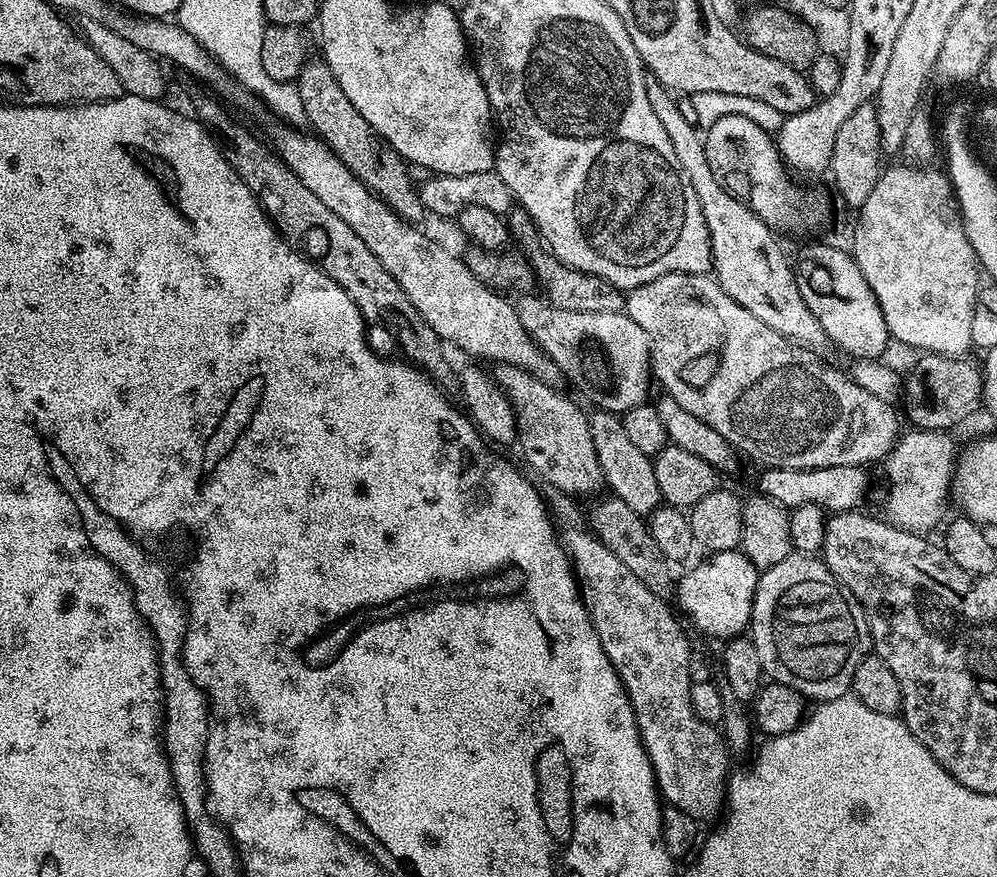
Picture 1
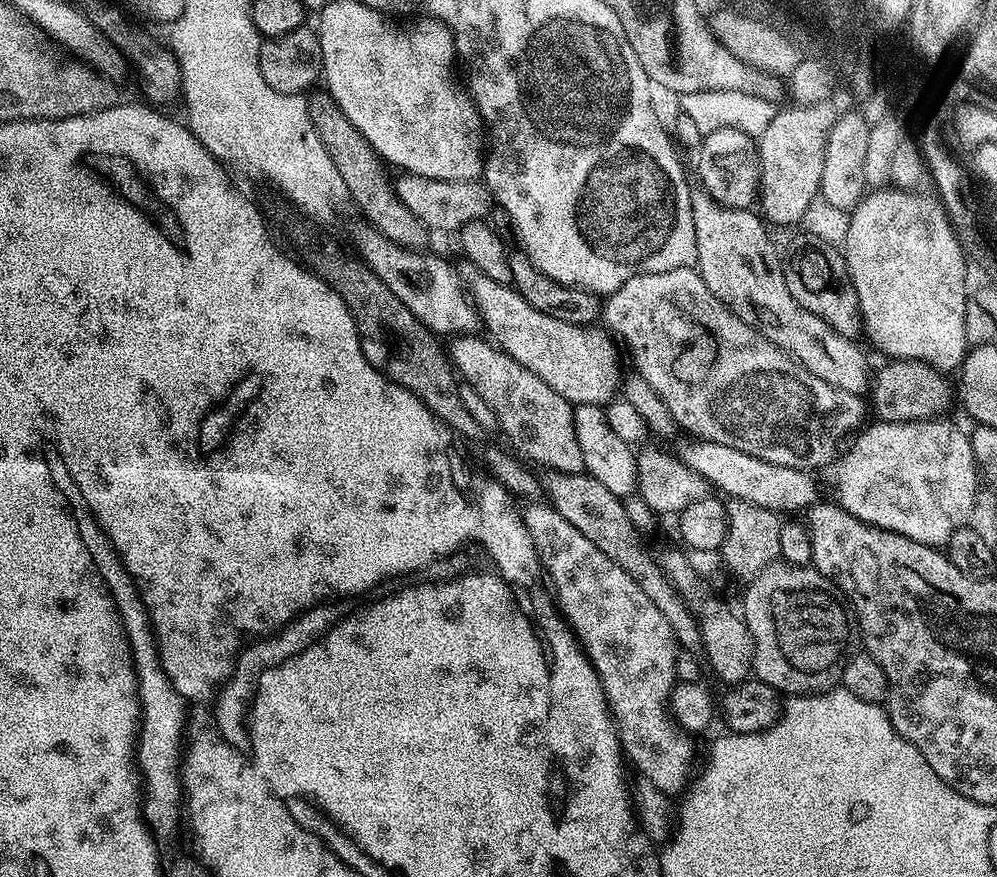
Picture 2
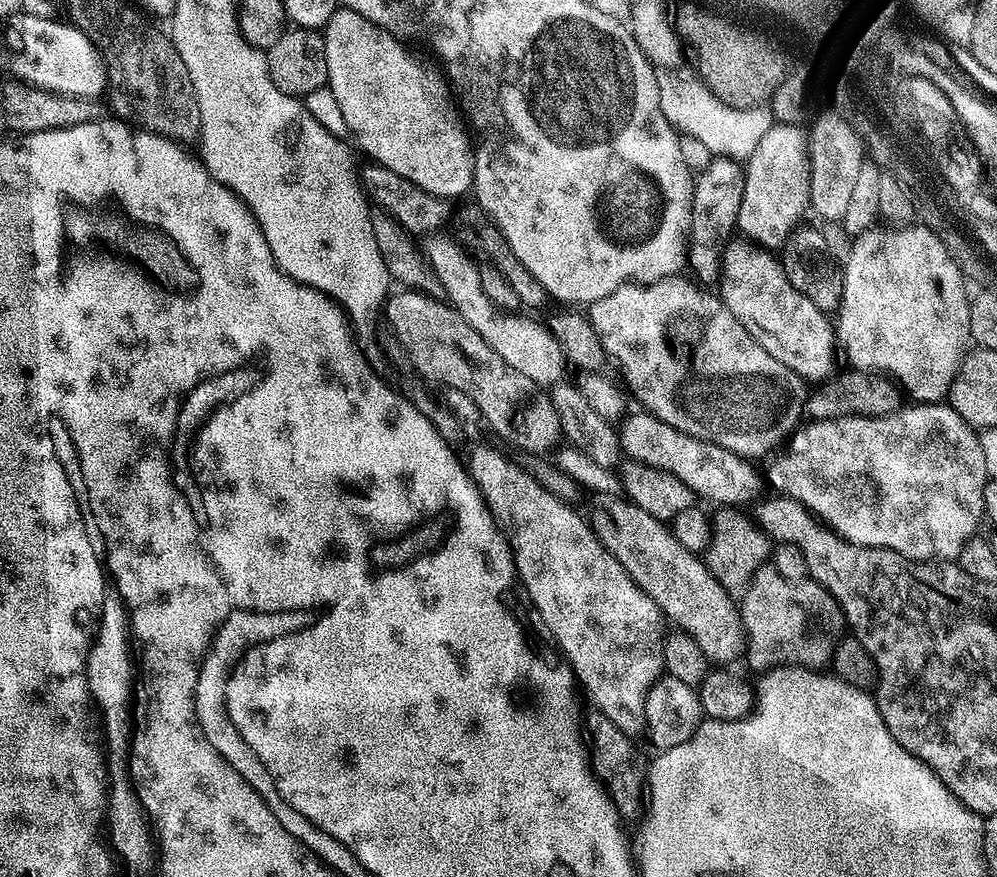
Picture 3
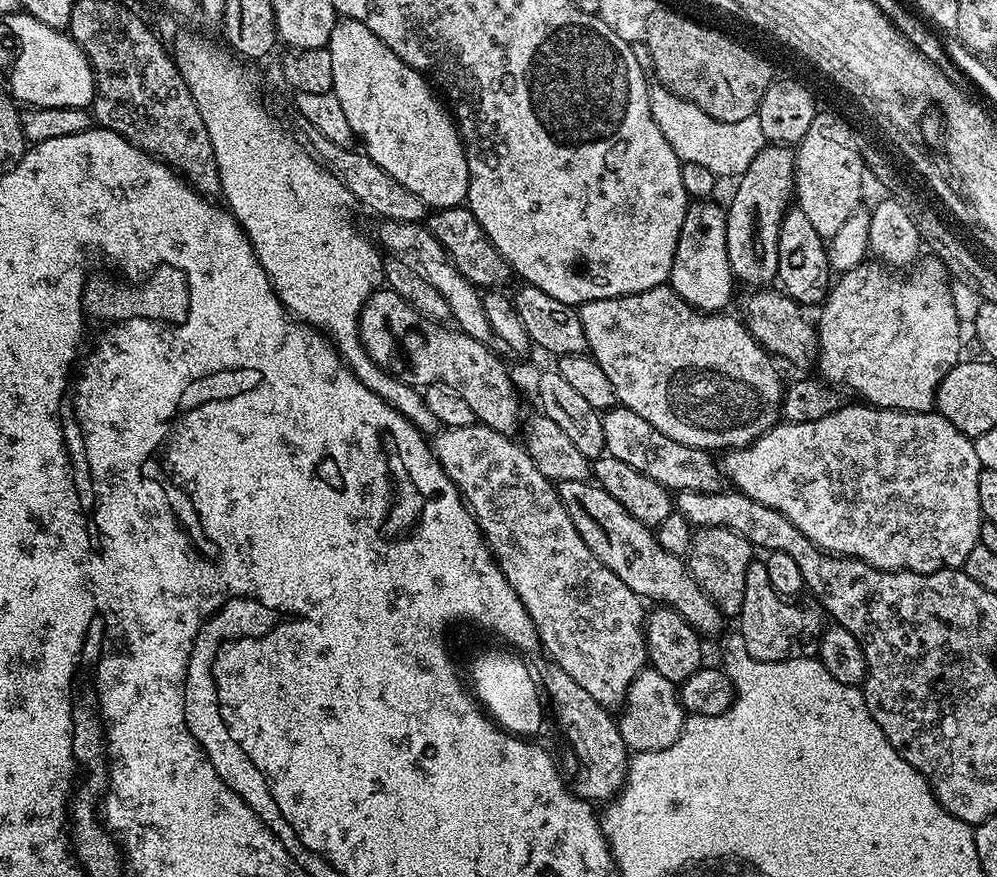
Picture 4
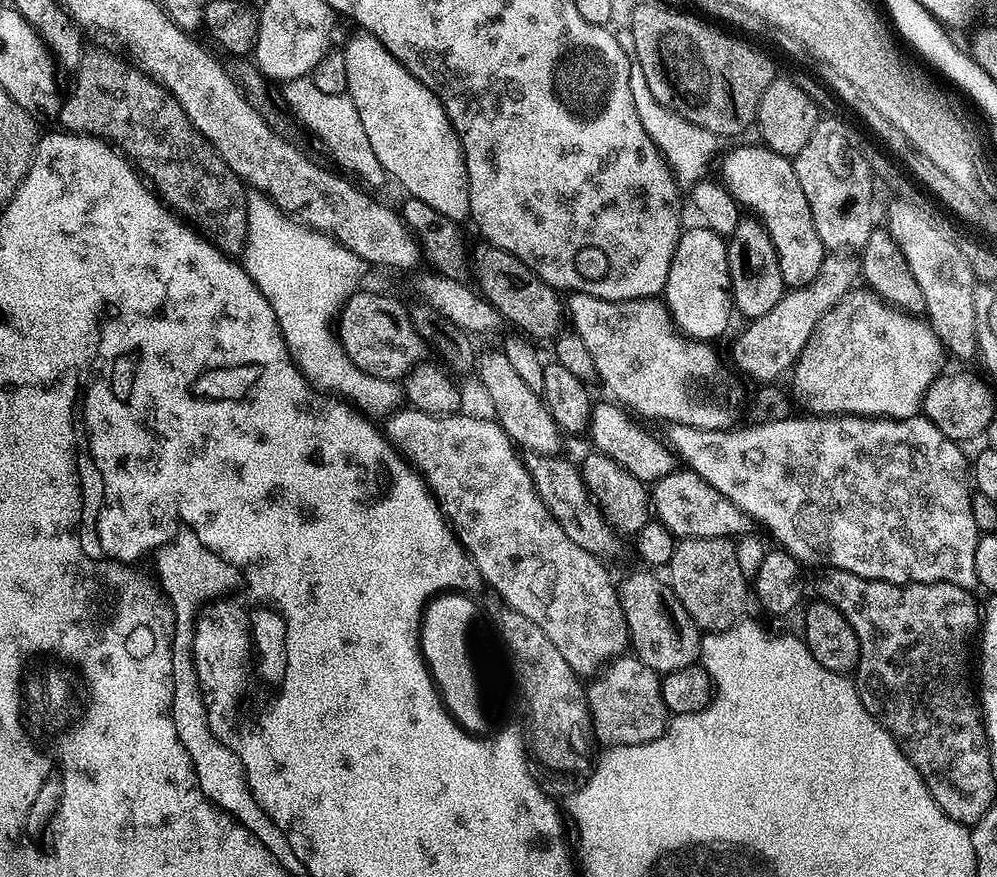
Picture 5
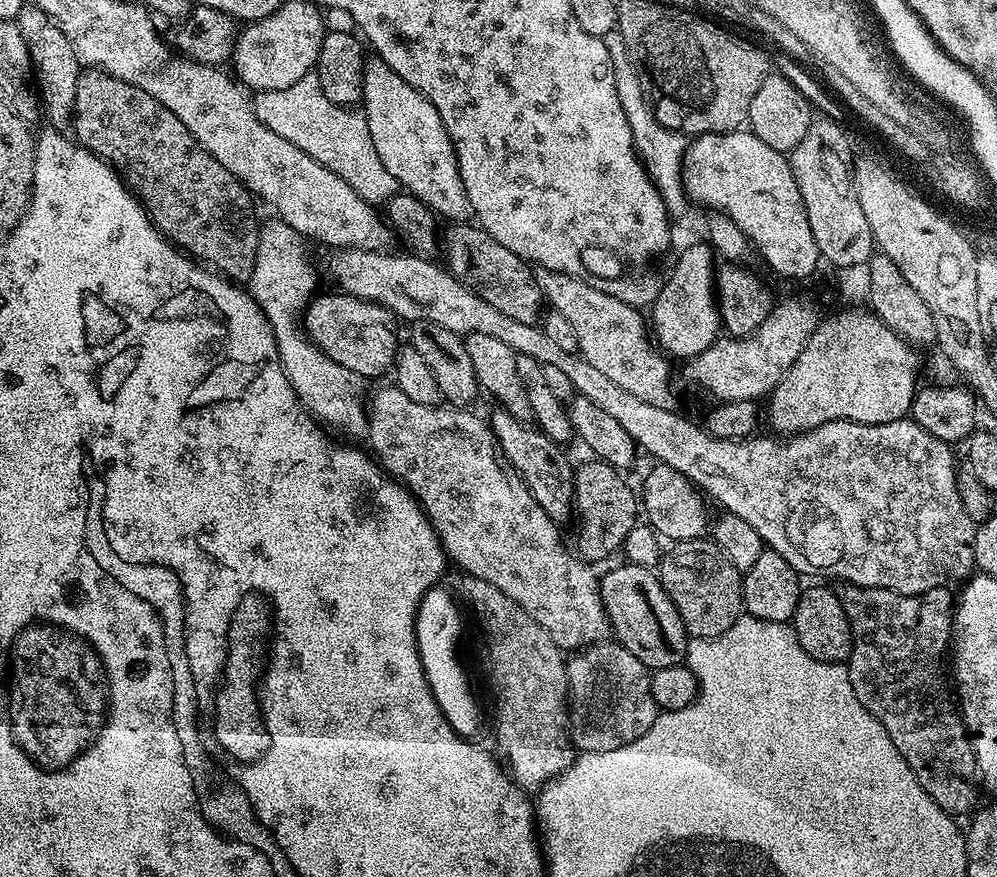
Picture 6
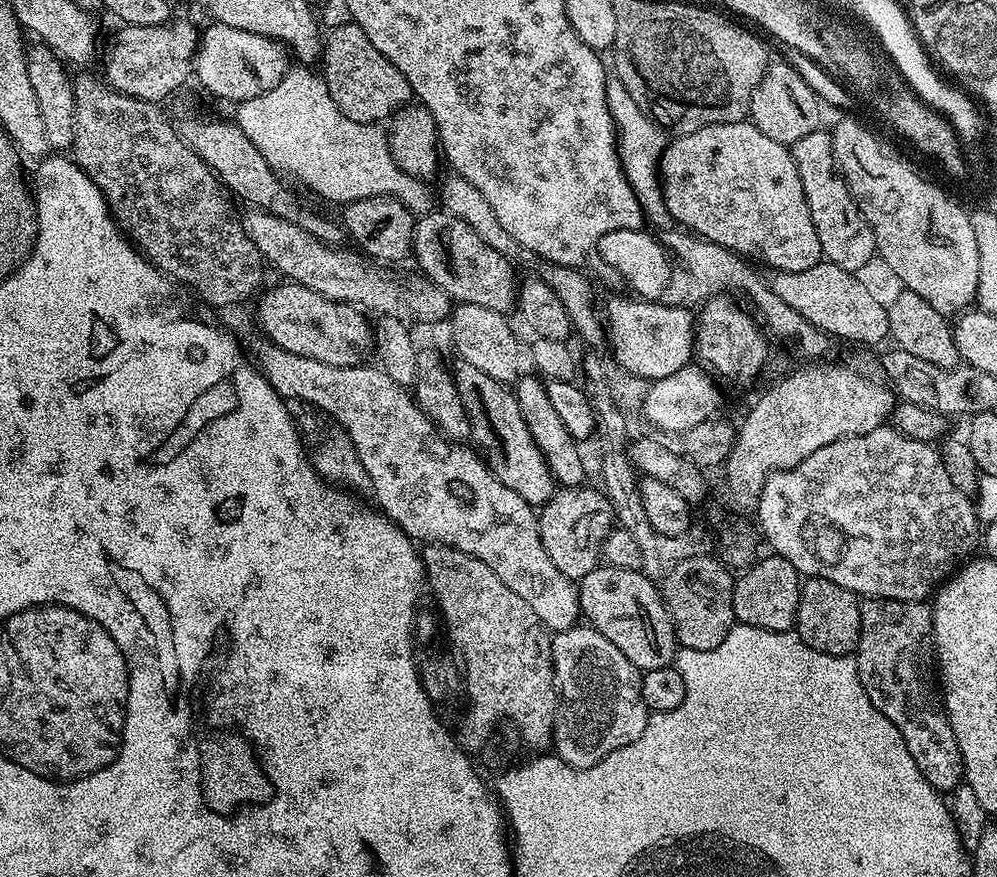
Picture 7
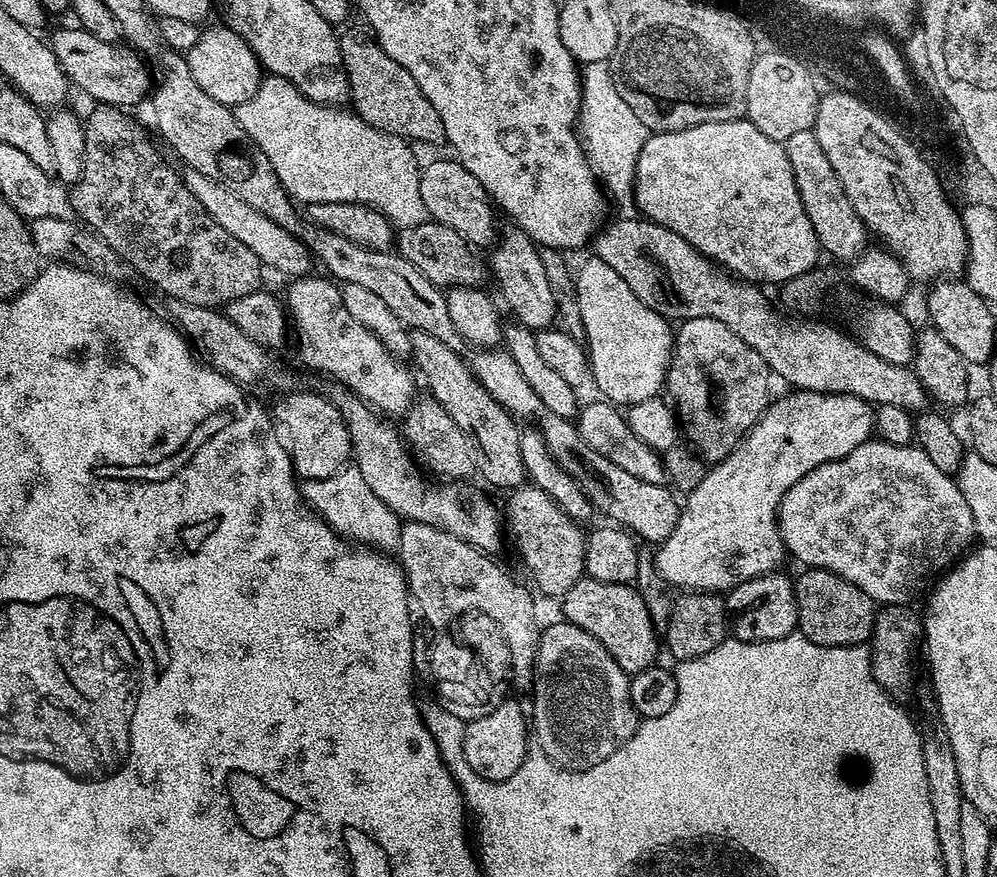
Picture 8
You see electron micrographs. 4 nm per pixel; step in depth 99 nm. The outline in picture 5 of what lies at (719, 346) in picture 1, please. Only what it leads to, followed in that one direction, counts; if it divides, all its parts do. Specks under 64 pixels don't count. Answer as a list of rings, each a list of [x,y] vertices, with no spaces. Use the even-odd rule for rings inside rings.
[[[573,292],[567,297],[566,312],[570,324],[576,327],[573,328],[575,335],[586,342],[586,350],[590,350],[590,358],[594,358],[599,383],[604,383],[617,396],[613,397],[637,417],[645,421],[665,420],[668,426],[680,424],[698,430],[728,430],[741,423],[746,412],[745,381],[724,365],[723,358],[709,341],[685,336],[672,321],[663,299],[599,300],[585,292]]]

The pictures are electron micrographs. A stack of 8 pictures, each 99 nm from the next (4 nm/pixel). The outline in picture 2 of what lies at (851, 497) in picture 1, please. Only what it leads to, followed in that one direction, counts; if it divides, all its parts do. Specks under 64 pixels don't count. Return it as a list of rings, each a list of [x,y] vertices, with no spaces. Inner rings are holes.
[[[699,438],[683,439],[675,441],[677,444],[676,448],[674,447],[674,455],[683,464],[690,466],[690,470],[702,474],[708,485],[725,497],[742,502],[754,502],[754,506],[766,506],[766,510],[781,514],[798,514],[794,512],[801,513],[817,503],[816,482],[811,471],[778,466],[774,462],[742,454],[742,450],[734,450],[734,446],[722,446],[722,442],[710,442]]]

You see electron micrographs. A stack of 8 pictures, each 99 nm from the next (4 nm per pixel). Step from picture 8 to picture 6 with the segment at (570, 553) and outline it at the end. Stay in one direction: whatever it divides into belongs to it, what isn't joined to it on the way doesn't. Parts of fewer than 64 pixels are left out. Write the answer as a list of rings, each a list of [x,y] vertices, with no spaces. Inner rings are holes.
[[[588,458],[584,465],[577,467],[574,472],[576,481],[576,499],[574,501],[574,516],[580,519],[580,537],[577,538],[575,547],[585,561],[604,560],[611,552],[619,553],[626,542],[626,534],[638,523],[638,496],[632,493],[632,488],[624,484],[624,480],[617,469],[611,468],[604,460]]]

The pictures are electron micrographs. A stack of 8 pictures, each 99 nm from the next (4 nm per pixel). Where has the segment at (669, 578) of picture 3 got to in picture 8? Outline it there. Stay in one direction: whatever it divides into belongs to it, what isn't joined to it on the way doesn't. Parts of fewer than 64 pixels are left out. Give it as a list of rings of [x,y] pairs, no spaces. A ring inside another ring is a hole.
[[[413,331],[411,337],[411,359],[416,360],[420,367],[430,394],[444,407],[446,414],[450,414],[450,418],[454,418],[454,422],[462,426],[464,433],[476,443],[476,448],[480,451],[479,475],[484,475],[496,488],[511,490],[521,487],[526,477],[522,466],[517,420],[493,398],[490,390],[482,386],[482,382],[478,382],[469,361],[465,357],[463,360],[453,345],[442,342],[438,336],[429,332]]]

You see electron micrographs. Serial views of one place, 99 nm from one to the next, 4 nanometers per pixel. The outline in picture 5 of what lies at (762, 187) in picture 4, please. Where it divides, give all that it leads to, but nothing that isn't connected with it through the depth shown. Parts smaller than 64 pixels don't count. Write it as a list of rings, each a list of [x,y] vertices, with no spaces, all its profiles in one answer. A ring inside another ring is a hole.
[[[741,218],[731,236],[727,237],[728,269],[732,283],[732,303],[735,311],[744,318],[755,318],[774,310],[784,296],[786,285],[780,267],[778,254],[770,234],[760,223],[759,219]]]

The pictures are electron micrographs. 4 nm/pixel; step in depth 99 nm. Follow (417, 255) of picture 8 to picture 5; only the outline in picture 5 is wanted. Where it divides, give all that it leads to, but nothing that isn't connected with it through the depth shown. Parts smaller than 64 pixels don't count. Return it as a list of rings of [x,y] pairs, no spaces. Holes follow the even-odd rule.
[[[480,242],[477,248],[475,245],[474,280],[480,283],[479,291],[483,299],[494,306],[501,321],[509,320],[517,333],[536,342],[552,342],[561,335],[563,328],[560,327],[566,324],[566,304],[561,293],[548,285],[533,268],[526,267],[521,260],[514,258],[514,254],[487,242]]]

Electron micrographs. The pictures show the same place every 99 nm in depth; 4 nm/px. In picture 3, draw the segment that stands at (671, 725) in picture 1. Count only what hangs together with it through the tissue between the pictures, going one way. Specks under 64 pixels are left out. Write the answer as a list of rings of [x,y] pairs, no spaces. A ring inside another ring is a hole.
[[[476,448],[472,452],[472,457],[467,457],[466,467],[468,473],[472,475],[472,481],[480,487],[480,492],[484,495],[484,501],[487,502],[488,508],[492,512],[492,517],[495,518],[497,524],[500,525],[507,535],[508,542],[512,546],[512,556],[516,559],[516,574],[519,583],[522,585],[541,625],[546,629],[546,632],[548,628],[549,634],[556,639],[554,641],[555,647],[559,649],[572,668],[583,695],[585,697],[588,695],[592,699],[591,707],[606,718],[610,718],[610,722],[614,722],[614,726],[618,726],[618,730],[622,730],[622,734],[633,738],[639,737],[639,732],[641,735],[645,731],[646,694],[652,689],[654,682],[665,675],[664,642],[666,631],[664,632],[664,628],[666,629],[666,621],[664,615],[660,613],[660,608],[632,581],[630,574],[626,574],[626,570],[622,570],[618,558],[614,558],[614,554],[610,554],[610,550],[606,550],[606,546],[602,546],[602,542],[594,534],[591,523],[585,517],[583,520],[572,509],[575,507],[571,503],[562,501],[554,494],[550,494],[550,490],[546,490],[541,486],[529,472],[520,467],[515,459],[507,460],[496,448]]]

